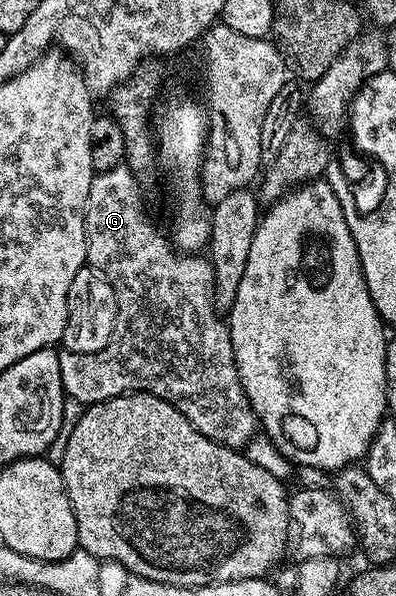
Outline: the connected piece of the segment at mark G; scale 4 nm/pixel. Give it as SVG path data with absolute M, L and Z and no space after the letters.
M121 165L109 171L95 172L90 181L90 197L88 198L88 208L84 214L86 245L88 246L87 266L94 268L101 275L105 275L110 281L110 285L114 289L114 297L116 298L116 324L114 325L114 333L110 337L110 341L98 353L93 355L64 353L60 355L62 385L64 386L65 396L67 398L76 398L83 405L91 405L123 395L126 389L132 393L153 395L170 405L174 405L174 409L178 409L178 413L182 413L182 417L186 417L186 421L190 421L190 425L194 425L194 429L198 429L198 433L210 437L210 441L224 443L227 447L244 449L257 436L258 424L254 409L250 405L250 401L242 389L242 381L238 377L234 345L228 332L227 322L222 318L221 312L216 310L216 302L212 296L212 282L214 281L212 265L203 254L181 253L177 251L167 234L160 235L159 229L148 221L148 215L144 212L144 199L140 196L140 183L136 179L139 179L137 172Z

